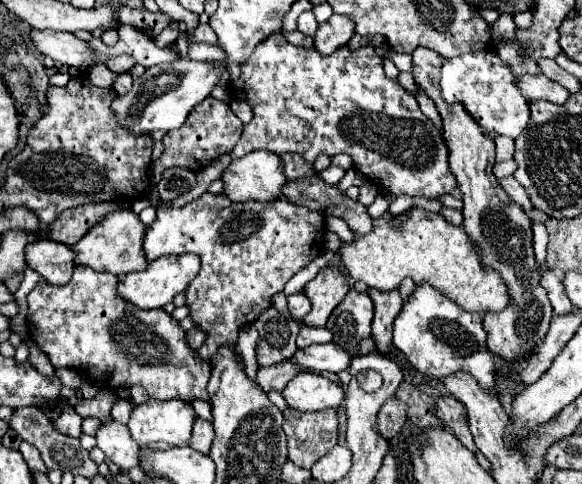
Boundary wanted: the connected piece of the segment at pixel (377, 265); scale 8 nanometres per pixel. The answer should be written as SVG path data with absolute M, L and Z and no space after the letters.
M411 209L399 229L391 225L395 219L397 215L385 211L383 217L373 219L371 233L355 235L351 243L341 241L337 253L343 261L347 277L353 281L363 281L379 291L397 289L405 277L411 277L415 283L425 281L437 291L443 291L465 311L487 313L503 311L503 307L507 307L509 295L505 281L495 271L485 271L479 265L477 249L461 227L447 223L439 213L429 213L423 209Z

